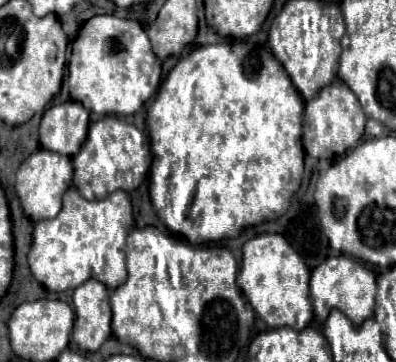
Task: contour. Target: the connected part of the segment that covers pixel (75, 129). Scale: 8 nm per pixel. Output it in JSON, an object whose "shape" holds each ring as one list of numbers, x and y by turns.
{"shape":[[77,101,49,107,39,125,41,147,73,157,81,149,89,126,89,111]]}

